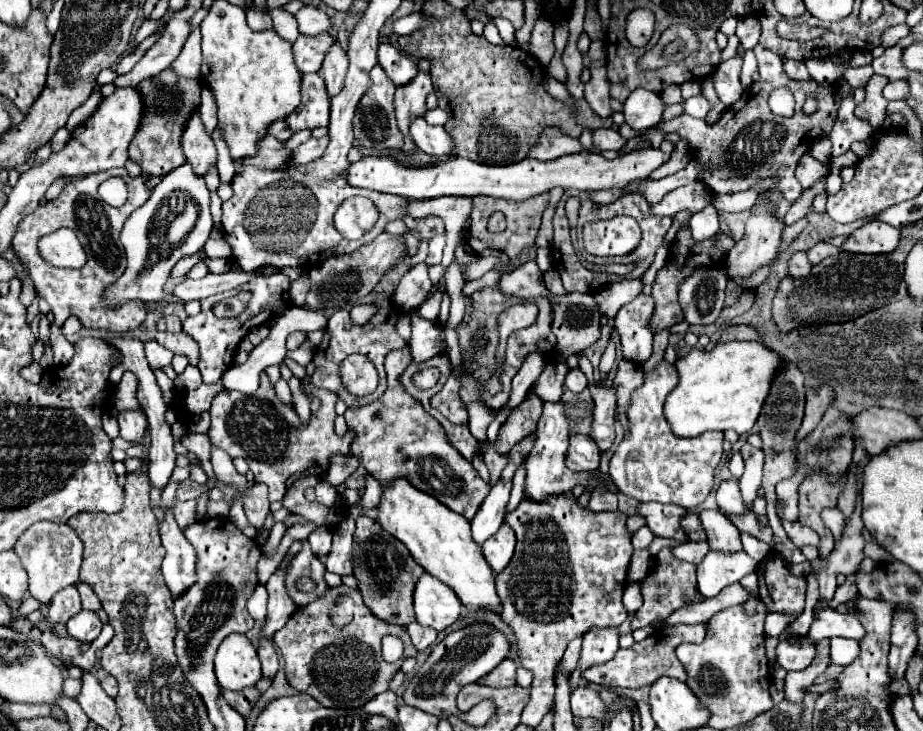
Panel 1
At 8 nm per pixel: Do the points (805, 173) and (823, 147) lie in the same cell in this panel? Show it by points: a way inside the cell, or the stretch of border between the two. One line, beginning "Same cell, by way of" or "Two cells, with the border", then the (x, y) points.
Two cells, with the border (809, 152), (811, 153), (811, 156), (813, 156), (813, 158), (816, 158), (819, 162), (829, 164)

